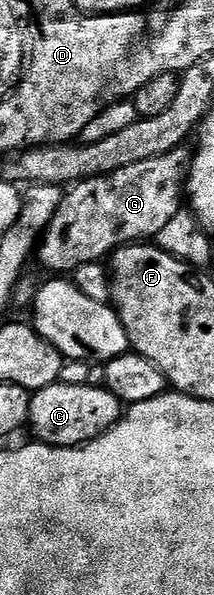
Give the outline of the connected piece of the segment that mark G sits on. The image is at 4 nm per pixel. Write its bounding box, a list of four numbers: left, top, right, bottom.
[36,148,188,276]

